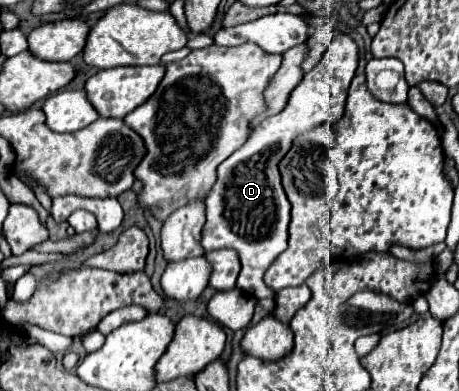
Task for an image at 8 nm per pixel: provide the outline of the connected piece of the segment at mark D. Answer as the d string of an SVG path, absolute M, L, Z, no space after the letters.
M337 34L321 62L309 70L299 86L291 92L287 106L279 114L261 120L251 130L247 142L217 168L217 182L205 202L209 214L203 226L201 244L205 252L221 248L235 250L241 262L237 288L255 298L275 296L275 292L263 284L263 274L271 262L287 248L291 204L281 186L277 164L289 152L293 140L299 134L309 132L325 122L335 124L343 116L347 88L355 70L357 46L347 34Z

